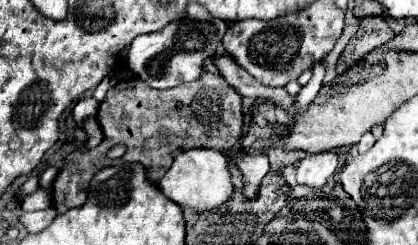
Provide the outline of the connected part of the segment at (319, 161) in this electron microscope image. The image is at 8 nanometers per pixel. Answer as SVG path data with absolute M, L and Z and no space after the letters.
M319 153L307 155L299 161L297 167L297 183L307 187L321 187L337 169L337 155L335 153Z

